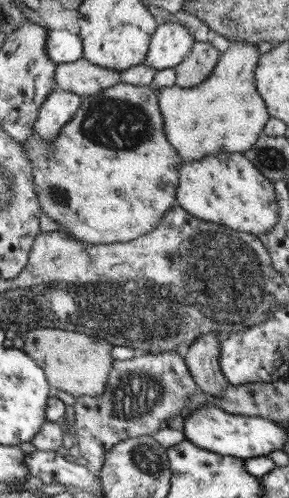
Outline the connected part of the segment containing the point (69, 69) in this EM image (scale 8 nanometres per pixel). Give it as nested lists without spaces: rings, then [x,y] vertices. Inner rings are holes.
[[[83,56],[73,62],[55,64],[54,81],[56,88],[83,97],[121,82],[116,70],[91,64]]]

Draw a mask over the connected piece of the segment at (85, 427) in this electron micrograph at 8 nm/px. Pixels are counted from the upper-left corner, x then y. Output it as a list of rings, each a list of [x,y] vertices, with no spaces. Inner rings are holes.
[[[175,350],[160,353],[137,352],[127,360],[113,360],[111,368],[107,372],[107,383],[101,397],[90,398],[79,396],[75,398],[73,406],[73,429],[75,429],[75,440],[77,450],[83,459],[87,461],[84,465],[93,478],[100,482],[99,470],[103,465],[106,453],[118,442],[125,439],[150,435],[157,430],[171,427],[176,419],[176,413],[185,405],[187,396],[194,394],[197,387],[193,378],[185,366],[184,360],[175,353]]]

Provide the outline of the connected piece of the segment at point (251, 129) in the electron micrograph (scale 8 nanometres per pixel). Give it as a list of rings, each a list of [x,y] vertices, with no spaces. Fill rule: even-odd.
[[[235,39],[228,42],[228,48],[221,52],[213,70],[201,84],[189,89],[173,84],[156,91],[163,133],[179,153],[180,164],[219,151],[242,153],[262,134],[270,116],[255,89],[253,72],[259,56],[256,44]]]

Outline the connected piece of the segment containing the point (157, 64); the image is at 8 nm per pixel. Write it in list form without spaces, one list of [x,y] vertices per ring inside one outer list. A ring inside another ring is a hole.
[[[181,24],[157,25],[149,40],[144,64],[157,71],[174,67],[187,57],[193,42],[191,32]]]

